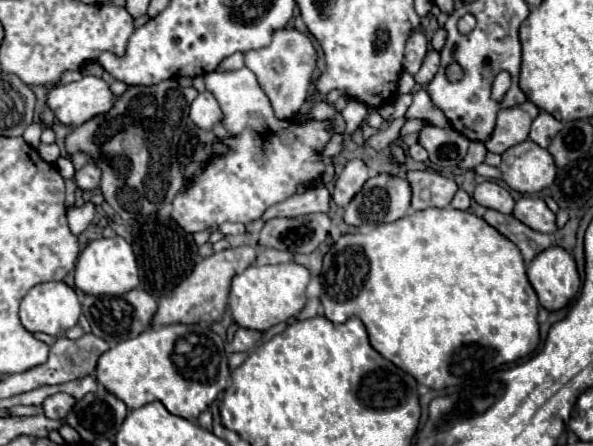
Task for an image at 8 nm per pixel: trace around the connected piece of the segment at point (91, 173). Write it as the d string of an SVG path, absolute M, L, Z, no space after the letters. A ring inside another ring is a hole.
M91 162L87 166L83 166L81 170L75 172L75 184L81 190L93 190L93 188L97 188L99 180L101 180L101 172Z

